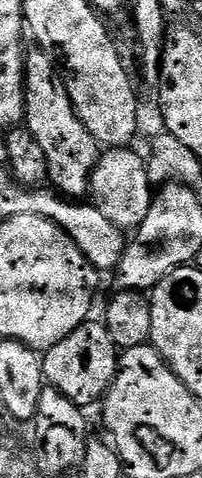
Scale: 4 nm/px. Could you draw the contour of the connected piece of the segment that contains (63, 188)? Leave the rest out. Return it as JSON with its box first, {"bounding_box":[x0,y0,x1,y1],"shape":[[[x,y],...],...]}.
{"bounding_box":[25,52,101,200],"shape":[[[42,52],[28,53],[25,58],[27,80],[27,109],[25,111],[25,128],[41,144],[47,161],[47,177],[50,185],[60,195],[71,200],[83,200],[92,189],[92,175],[101,157],[101,144],[81,124],[69,100],[69,92],[65,88],[63,78],[57,73],[56,63]]]}

